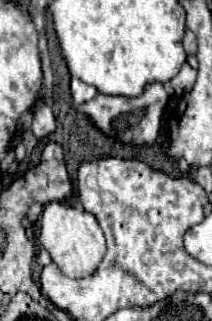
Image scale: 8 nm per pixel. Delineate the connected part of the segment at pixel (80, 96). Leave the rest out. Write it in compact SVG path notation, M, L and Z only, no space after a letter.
M72 77L72 97L74 97L76 103L86 103L86 101L94 99L96 93L98 93L98 91L96 91L94 87L90 87L90 85L82 83L80 79Z

